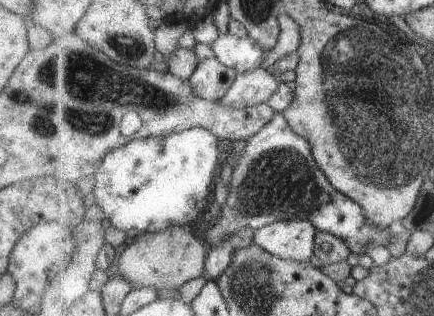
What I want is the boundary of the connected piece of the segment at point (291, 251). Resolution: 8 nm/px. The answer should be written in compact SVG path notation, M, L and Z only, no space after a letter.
M281 220L256 230L254 243L276 256L308 262L316 255L319 232L309 220Z

